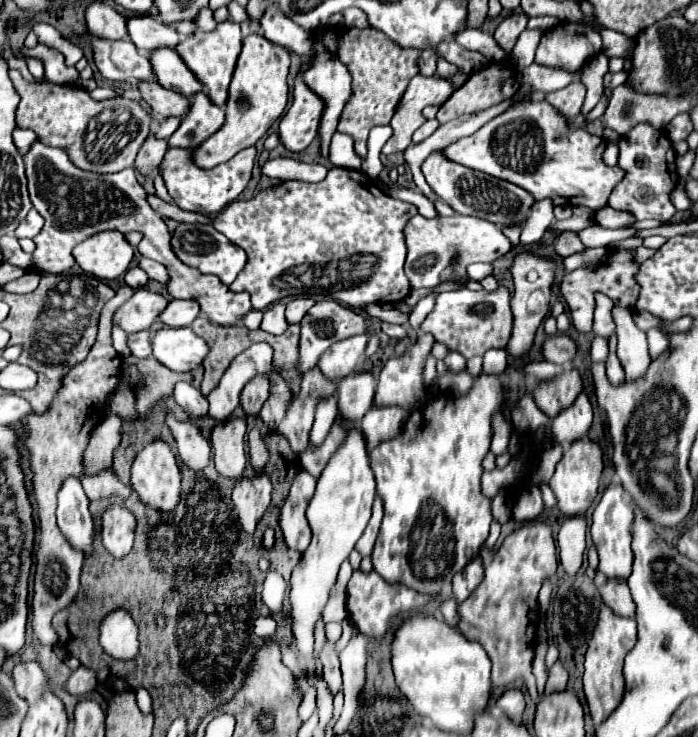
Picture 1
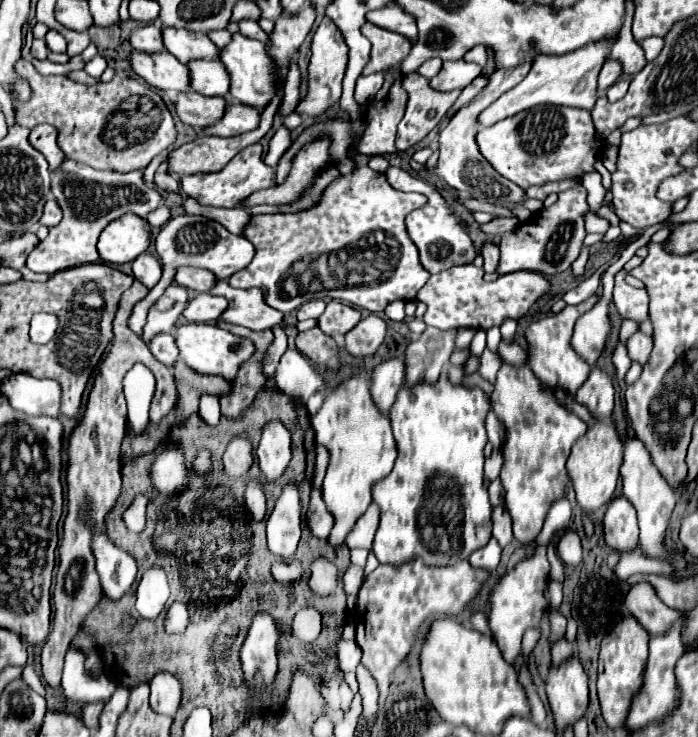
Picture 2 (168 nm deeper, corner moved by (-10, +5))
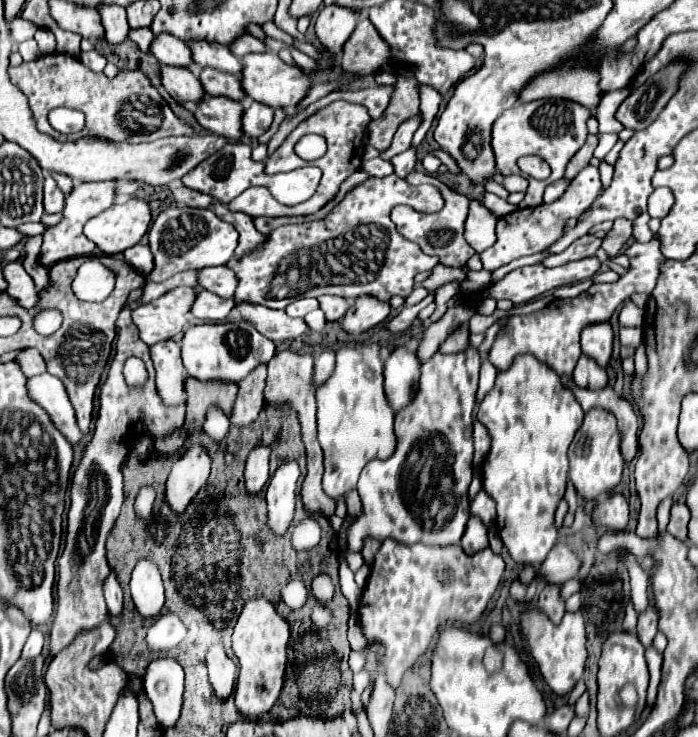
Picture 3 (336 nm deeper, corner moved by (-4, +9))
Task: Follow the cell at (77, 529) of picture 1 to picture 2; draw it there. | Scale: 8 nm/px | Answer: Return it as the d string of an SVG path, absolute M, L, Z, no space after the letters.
M108 537L94 539L94 555L104 595L112 601L118 601L136 579L134 557L112 545Z

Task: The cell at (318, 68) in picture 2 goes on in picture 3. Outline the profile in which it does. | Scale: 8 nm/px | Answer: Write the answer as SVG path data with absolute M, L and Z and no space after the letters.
M338 5L324 7L318 13L318 19L316 19L316 25L314 25L316 37L324 45L324 49L330 53L332 63L338 61L342 45L352 35L358 17L360 17L358 13L354 13L350 9L342 9Z

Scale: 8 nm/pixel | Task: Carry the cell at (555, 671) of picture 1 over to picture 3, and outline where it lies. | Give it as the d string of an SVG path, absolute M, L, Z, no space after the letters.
M546 585L538 595L538 609L542 609L542 613L546 613L556 625L564 617L564 603L558 599L558 591L560 585Z

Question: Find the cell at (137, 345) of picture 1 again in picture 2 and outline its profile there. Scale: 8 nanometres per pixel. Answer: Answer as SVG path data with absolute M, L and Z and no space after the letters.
M156 335L152 341L150 341L150 351L152 355L164 363L166 367L174 367L174 363L178 361L178 347L176 347L176 339L174 335Z

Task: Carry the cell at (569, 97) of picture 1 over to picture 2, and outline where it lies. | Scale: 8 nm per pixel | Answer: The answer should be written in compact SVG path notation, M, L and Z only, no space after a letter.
M606 61L604 63L604 69L600 71L600 93L606 93L606 89L610 85L614 85L622 75L622 65L620 61Z

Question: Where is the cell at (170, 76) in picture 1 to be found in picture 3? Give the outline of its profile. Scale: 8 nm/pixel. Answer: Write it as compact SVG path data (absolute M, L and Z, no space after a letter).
M204 67L200 73L200 81L202 81L202 87L206 89L206 95L224 95L234 101L242 101L246 97L242 93L238 75Z

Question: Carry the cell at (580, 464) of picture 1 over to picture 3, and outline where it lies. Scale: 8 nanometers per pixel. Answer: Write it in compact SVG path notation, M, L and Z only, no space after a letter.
M590 409L584 417L582 427L576 431L574 441L570 443L568 459L570 459L570 481L574 483L580 499L592 501L604 495L606 491L612 491L618 485L624 469L624 459L620 453L620 435L614 415L604 409Z

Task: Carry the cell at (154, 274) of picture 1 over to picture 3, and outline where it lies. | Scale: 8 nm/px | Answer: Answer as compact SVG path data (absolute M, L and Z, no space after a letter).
M224 265L198 269L198 287L212 291L220 297L234 297L236 285L238 285L238 281L236 281L234 273Z

